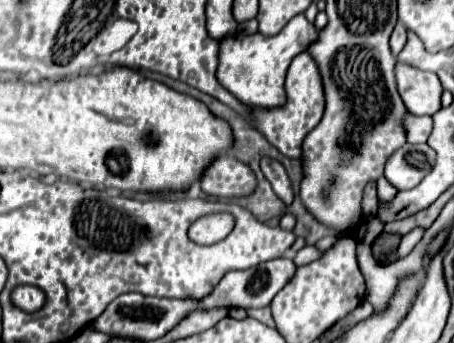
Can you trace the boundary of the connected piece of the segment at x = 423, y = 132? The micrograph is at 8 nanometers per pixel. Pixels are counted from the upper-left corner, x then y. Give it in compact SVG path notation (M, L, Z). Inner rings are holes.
M406 116L404 126L408 130L408 142L426 142L434 124L430 116Z

